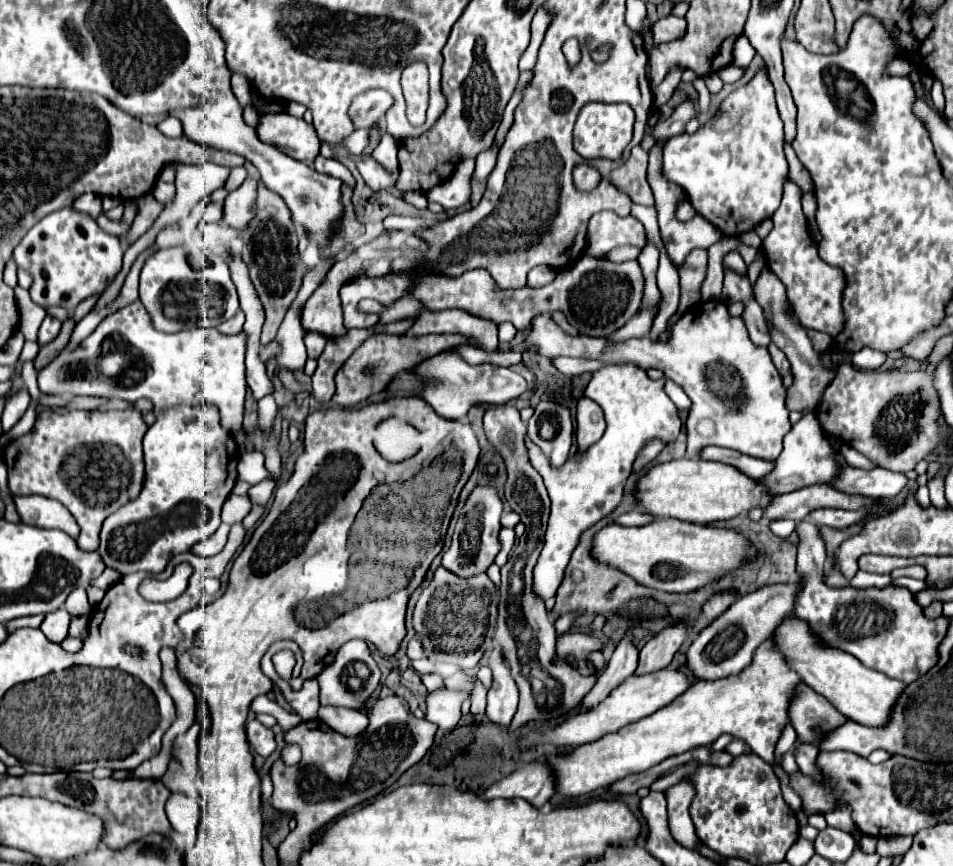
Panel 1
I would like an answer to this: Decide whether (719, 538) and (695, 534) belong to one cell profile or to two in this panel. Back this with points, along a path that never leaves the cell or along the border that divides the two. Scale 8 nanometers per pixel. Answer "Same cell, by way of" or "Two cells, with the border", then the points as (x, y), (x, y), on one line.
Same cell, by way of (707, 535)

